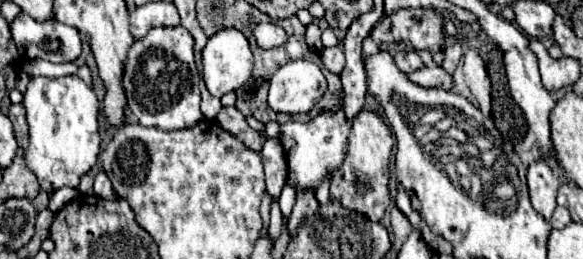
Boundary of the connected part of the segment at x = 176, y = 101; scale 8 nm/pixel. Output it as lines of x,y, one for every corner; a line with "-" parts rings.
182,25
154,27
128,49
122,73
126,109
136,115
138,123
144,127
160,127
164,131
194,127
204,119
200,111
198,81
200,75
194,63
194,39
188,29

